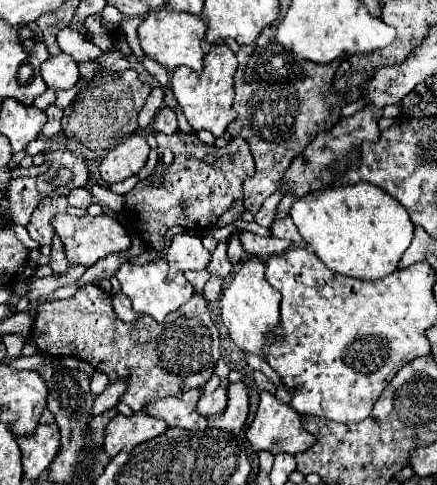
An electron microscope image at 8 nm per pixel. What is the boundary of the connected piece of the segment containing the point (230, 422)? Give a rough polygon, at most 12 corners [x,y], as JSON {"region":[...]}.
{"region":[[244,382],[230,384],[226,410],[208,426],[238,434],[248,416]]}

